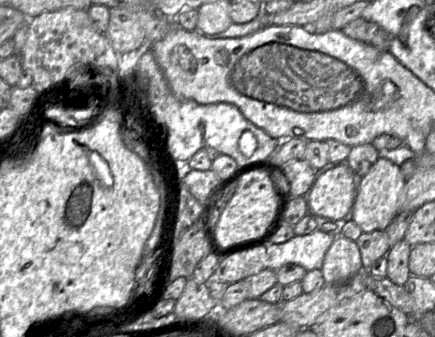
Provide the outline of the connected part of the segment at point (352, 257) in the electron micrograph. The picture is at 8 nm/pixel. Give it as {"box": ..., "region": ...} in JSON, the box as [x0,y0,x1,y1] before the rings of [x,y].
{"box":[321,235,363,284],"region":[[[342,235],[336,237],[327,250],[321,271],[326,284],[348,282],[363,270],[357,243]]]}

